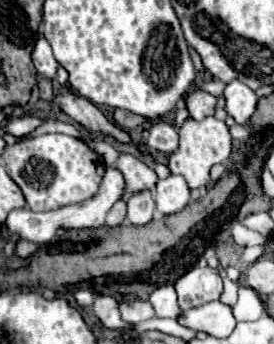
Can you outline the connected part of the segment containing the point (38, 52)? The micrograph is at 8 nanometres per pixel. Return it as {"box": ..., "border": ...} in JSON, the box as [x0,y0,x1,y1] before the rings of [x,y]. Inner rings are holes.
{"box":[32,34,58,80],"border":[[[38,34],[32,60],[34,60],[34,66],[36,66],[38,74],[42,74],[42,76],[48,78],[48,80],[56,80],[58,62],[56,62],[56,58],[52,56],[52,48],[50,48],[50,44],[46,42],[46,38],[44,38],[42,34]]]}

